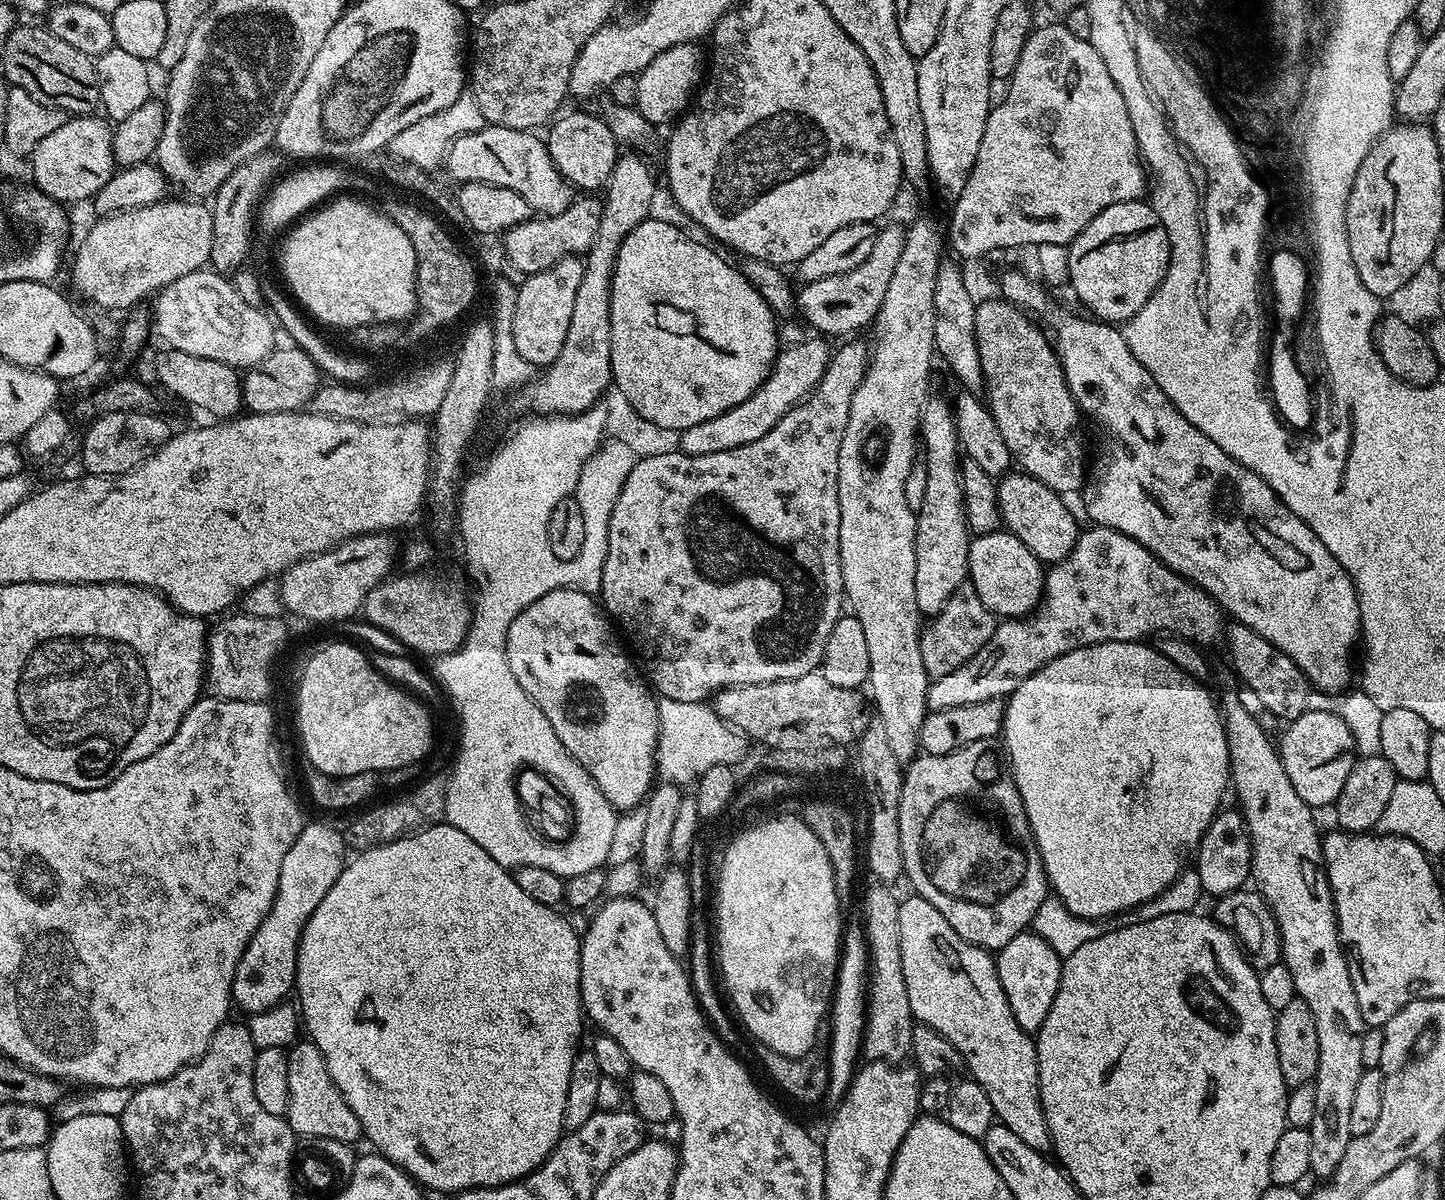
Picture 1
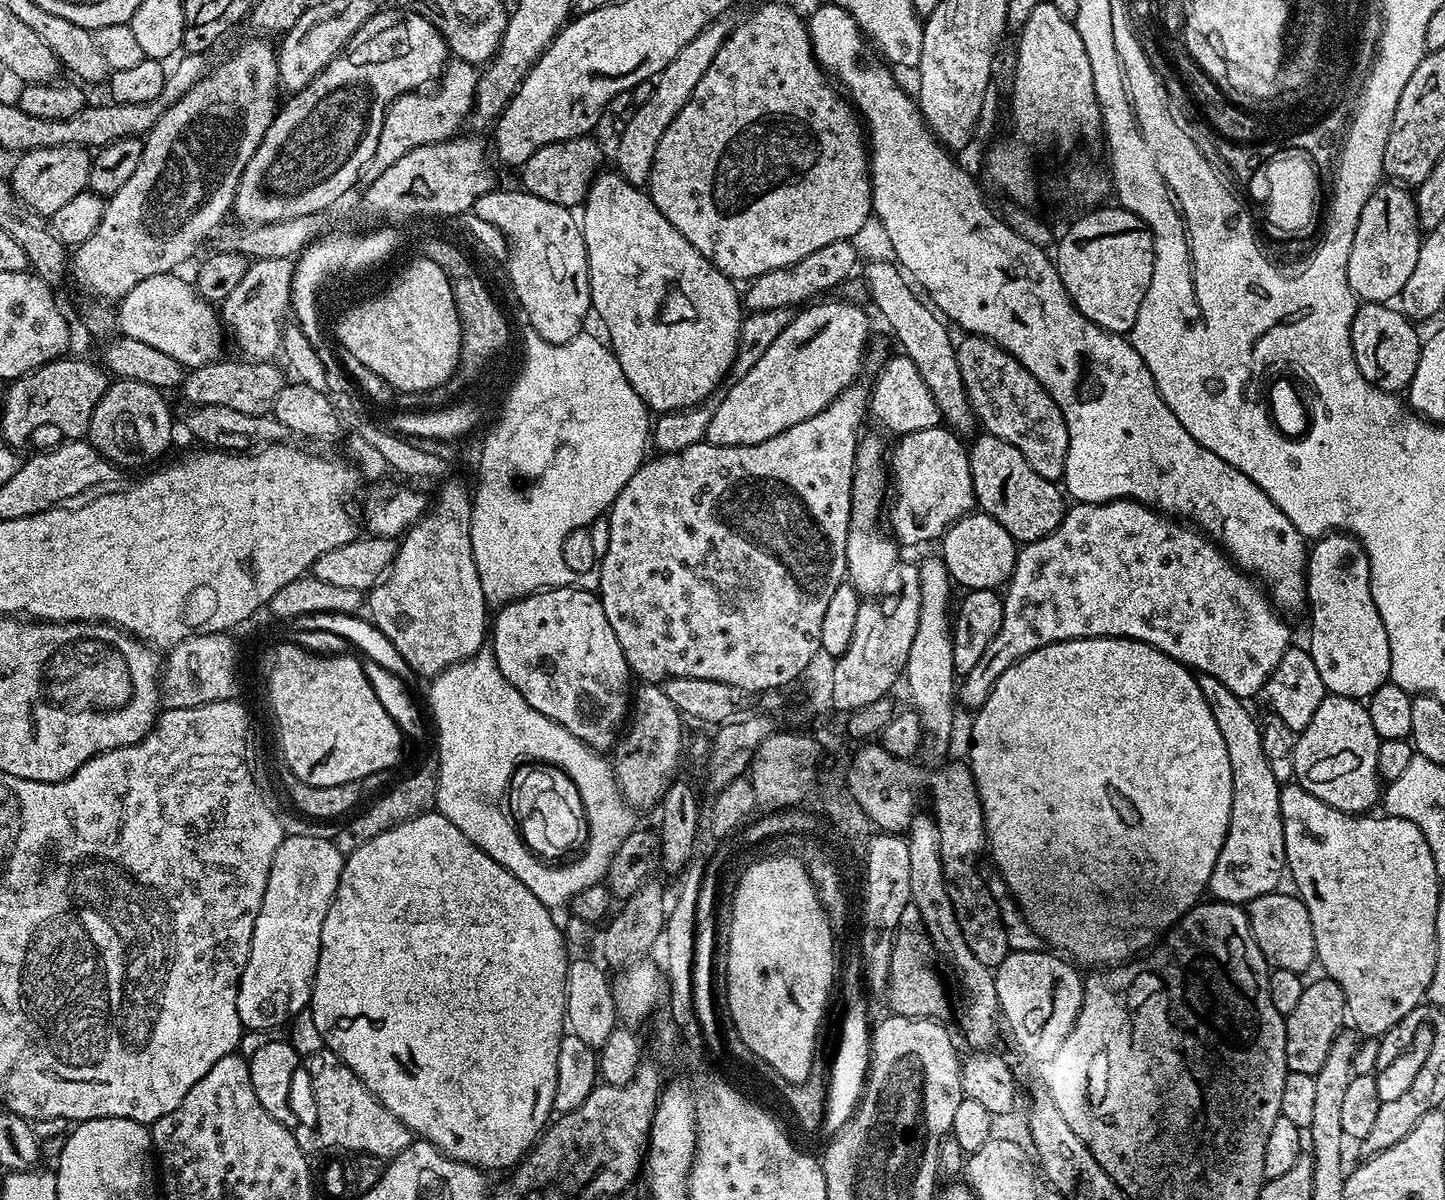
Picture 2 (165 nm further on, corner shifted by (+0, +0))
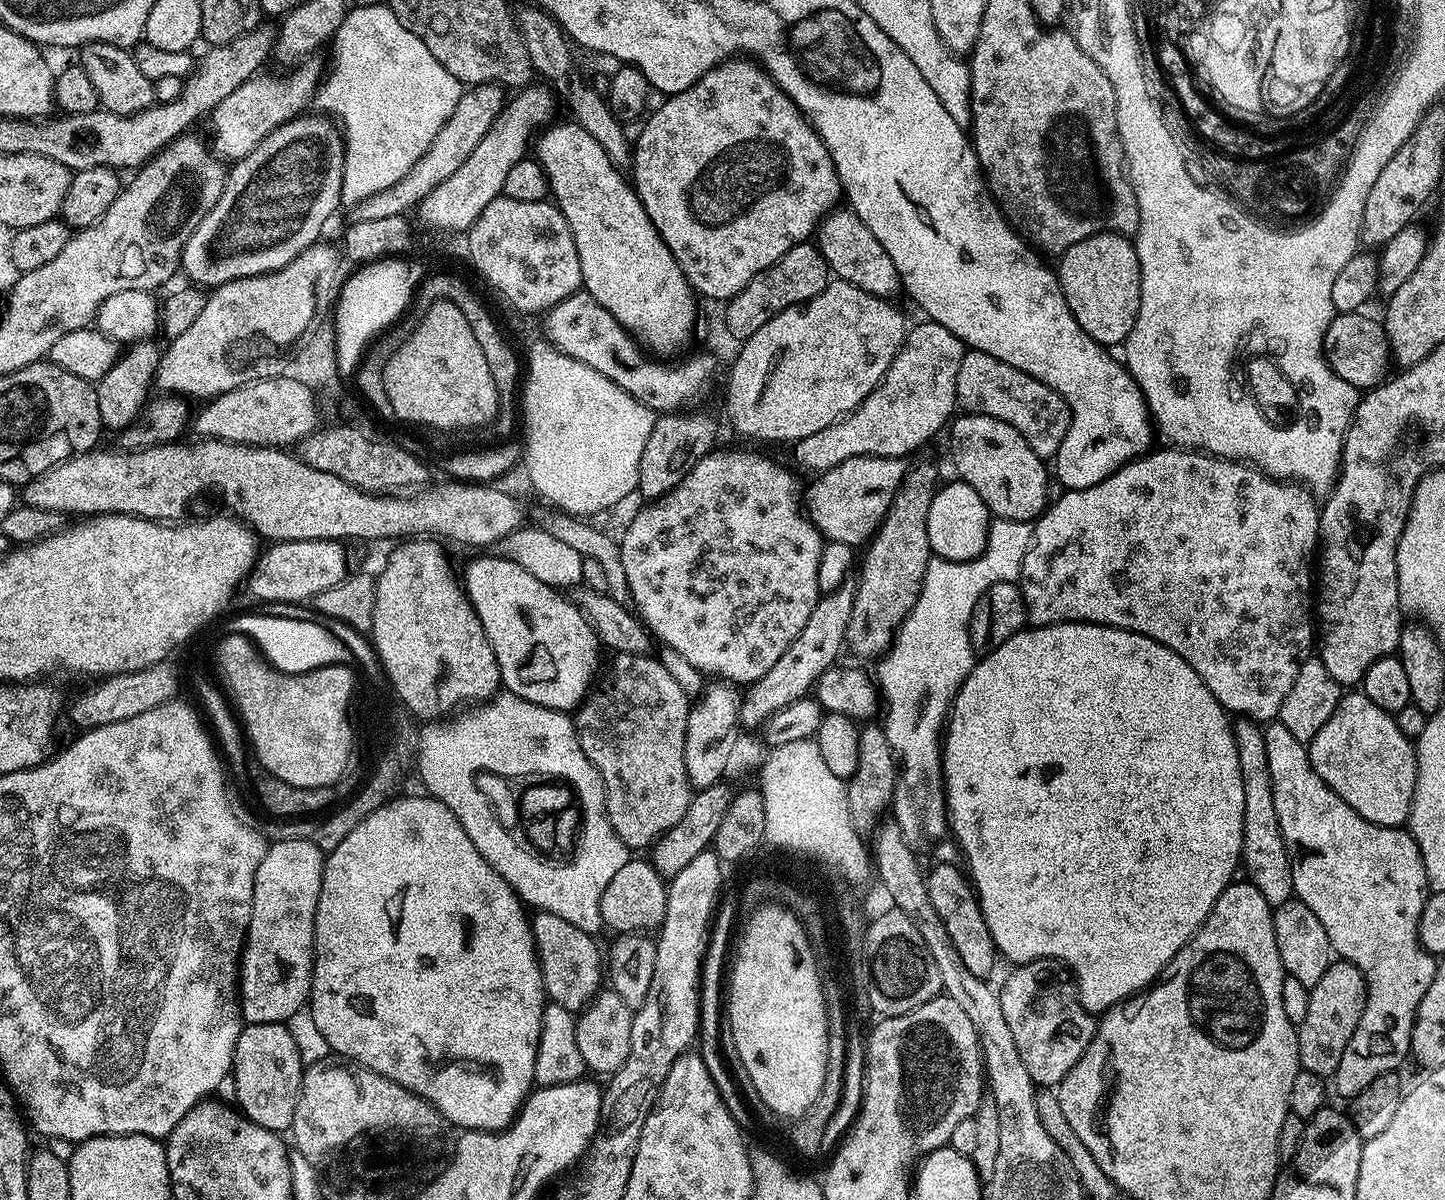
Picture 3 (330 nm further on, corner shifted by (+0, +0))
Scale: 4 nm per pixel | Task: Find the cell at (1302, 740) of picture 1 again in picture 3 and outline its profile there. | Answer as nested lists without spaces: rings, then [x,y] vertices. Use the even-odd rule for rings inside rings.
[[[1352,690],[1349,694],[1341,695],[1334,714],[1314,734],[1314,738],[1307,745],[1308,757],[1322,782],[1346,802],[1366,822],[1374,822],[1383,828],[1399,828],[1407,825],[1408,815],[1412,809],[1414,786],[1416,785],[1416,745],[1402,730],[1398,730],[1398,722],[1393,713],[1382,710],[1382,706],[1374,706],[1370,698],[1366,698],[1363,691]]]

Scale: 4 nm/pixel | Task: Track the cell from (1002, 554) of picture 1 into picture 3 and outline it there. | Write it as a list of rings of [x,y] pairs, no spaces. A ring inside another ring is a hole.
[[[959,478],[949,484],[941,483],[932,495],[930,510],[926,514],[926,534],[932,547],[932,556],[950,562],[966,562],[982,554],[988,541],[990,513],[978,498],[978,490]]]

